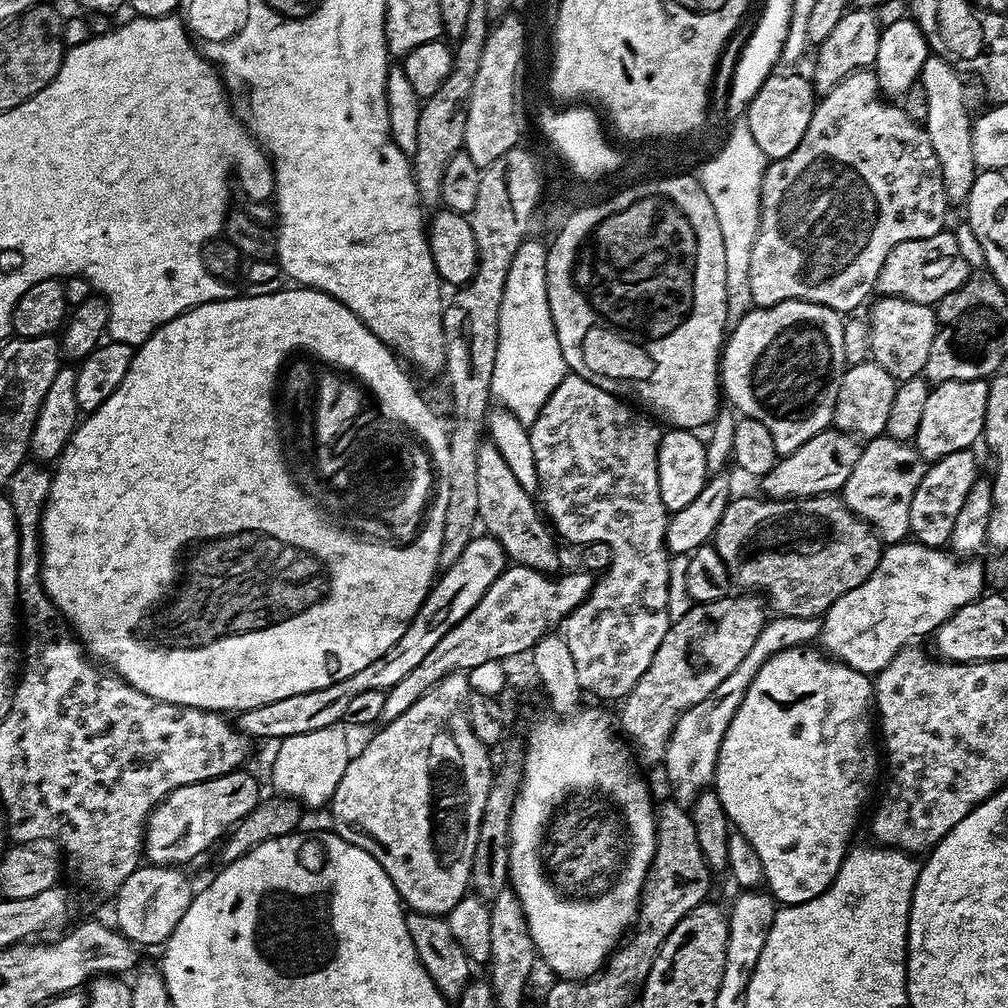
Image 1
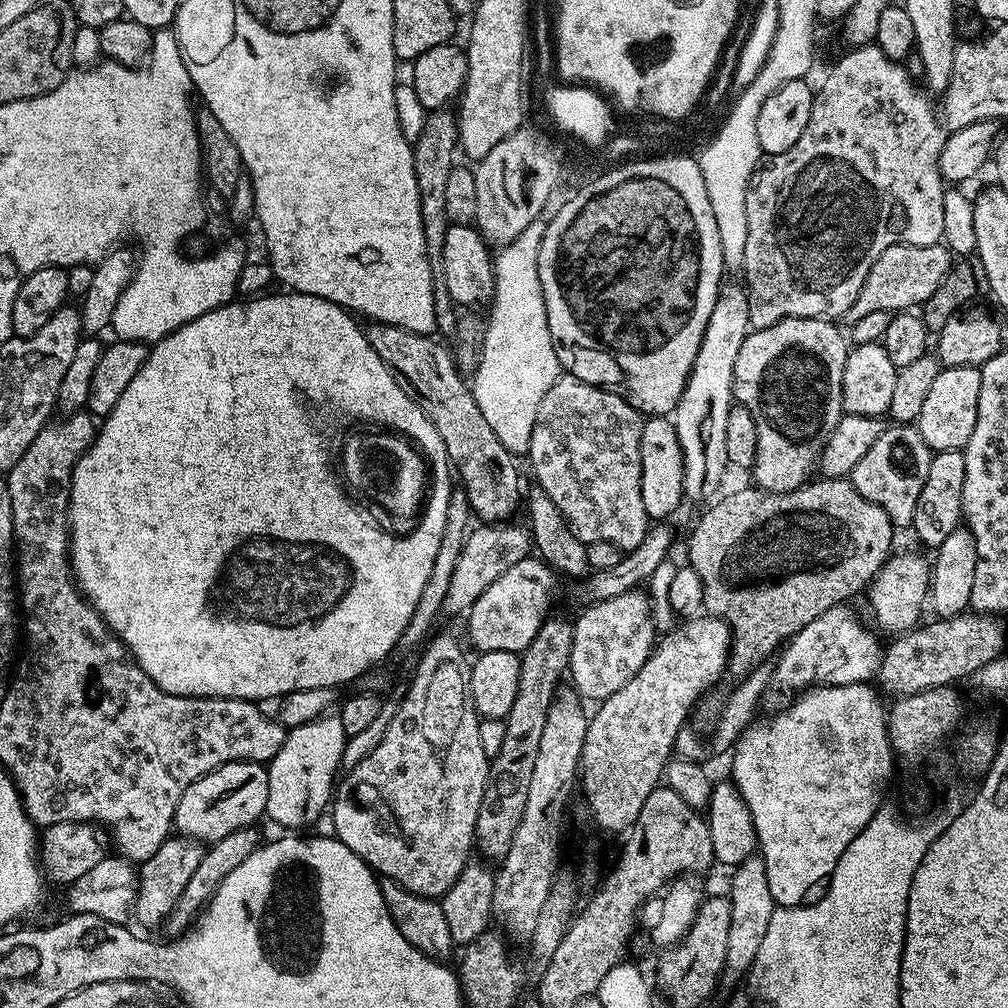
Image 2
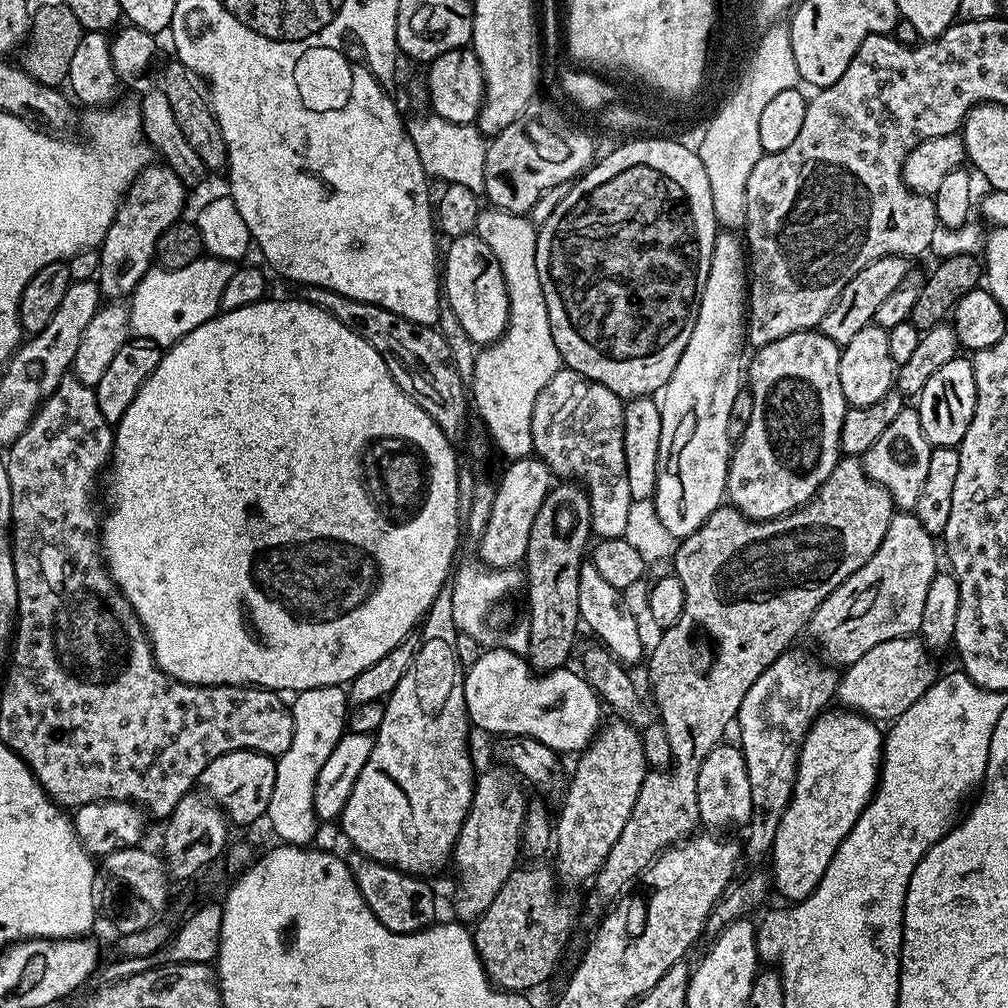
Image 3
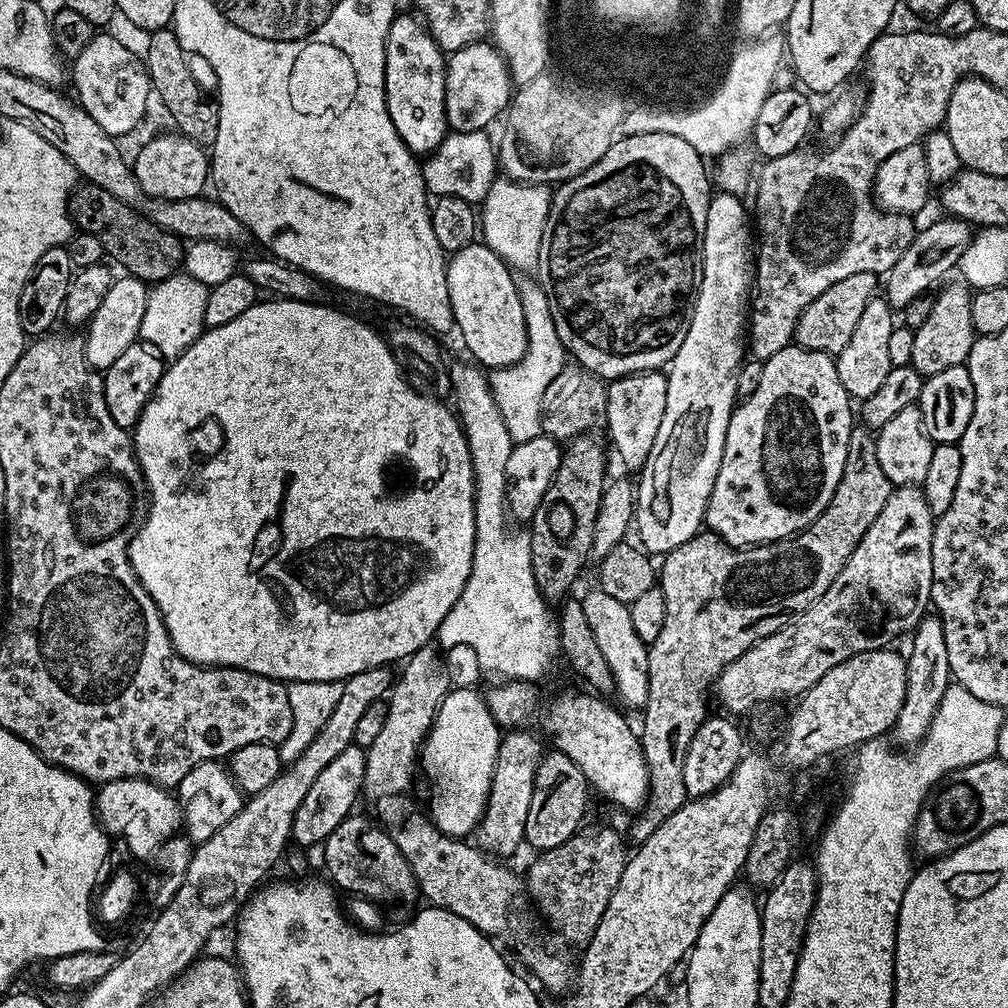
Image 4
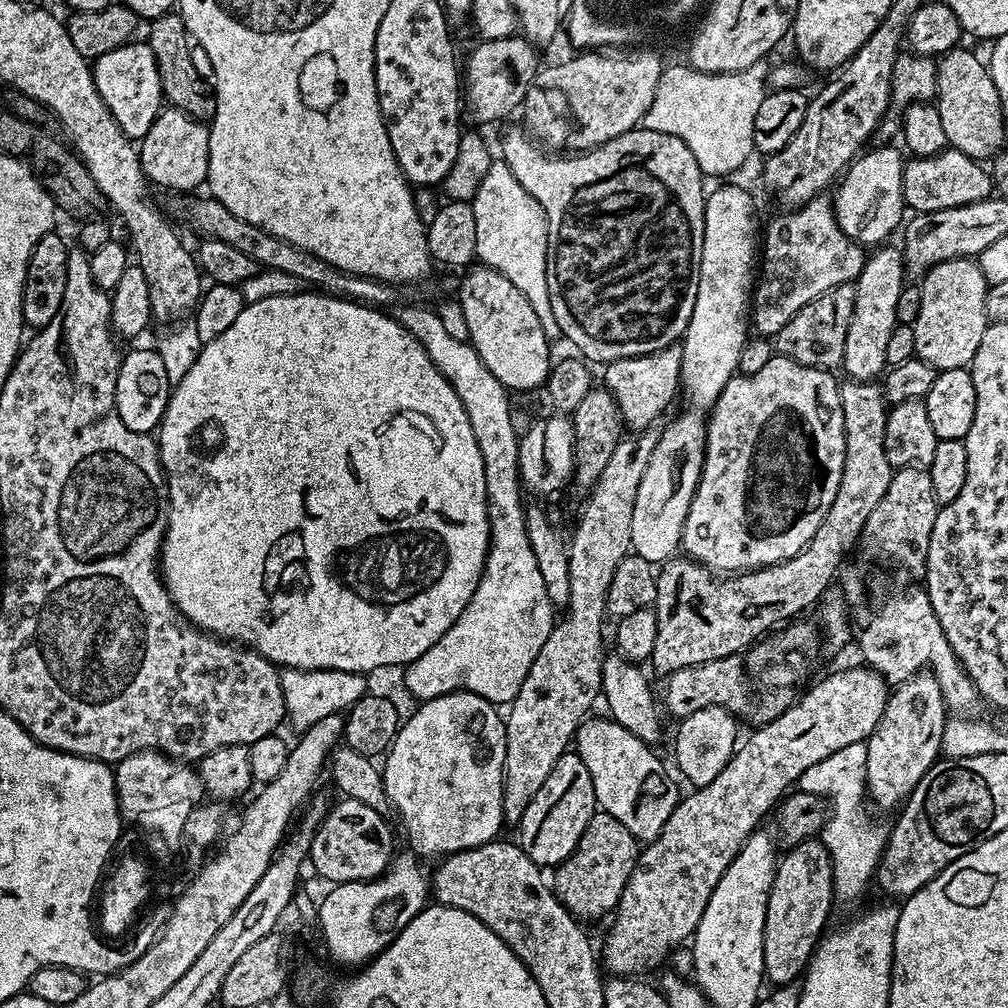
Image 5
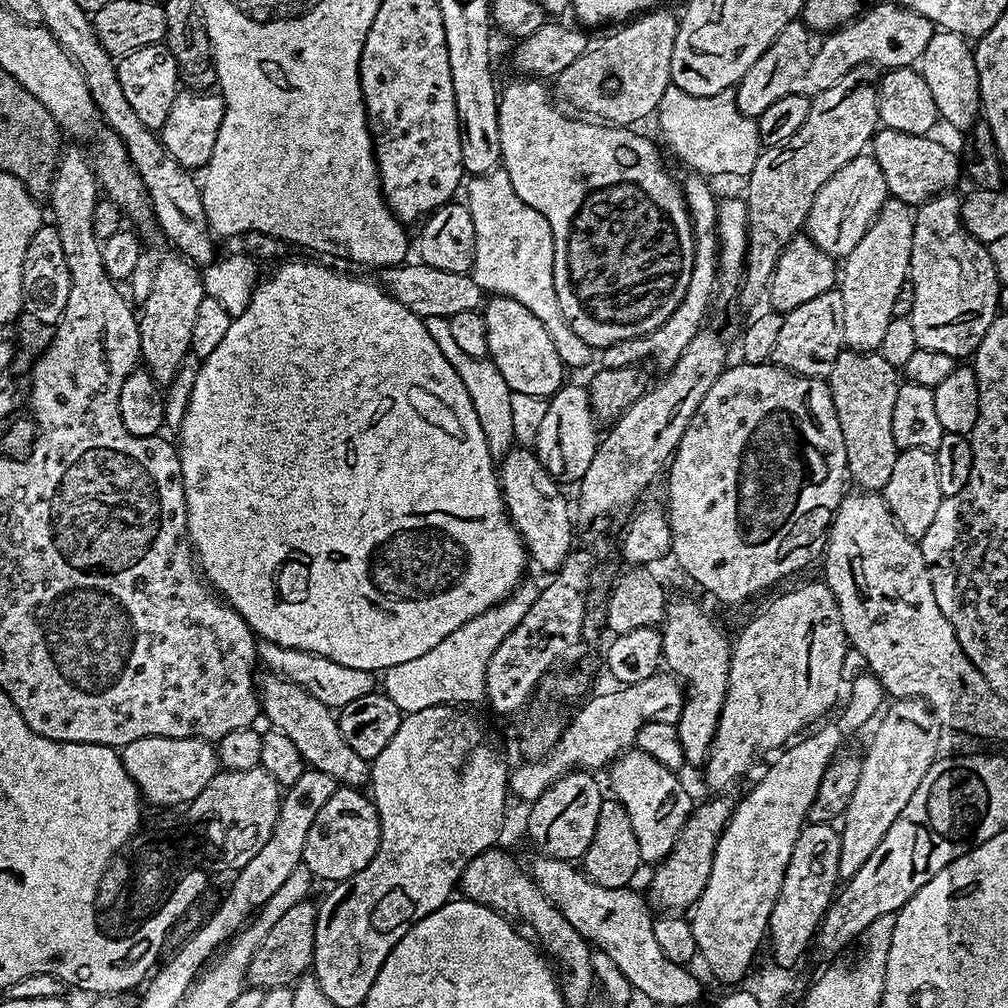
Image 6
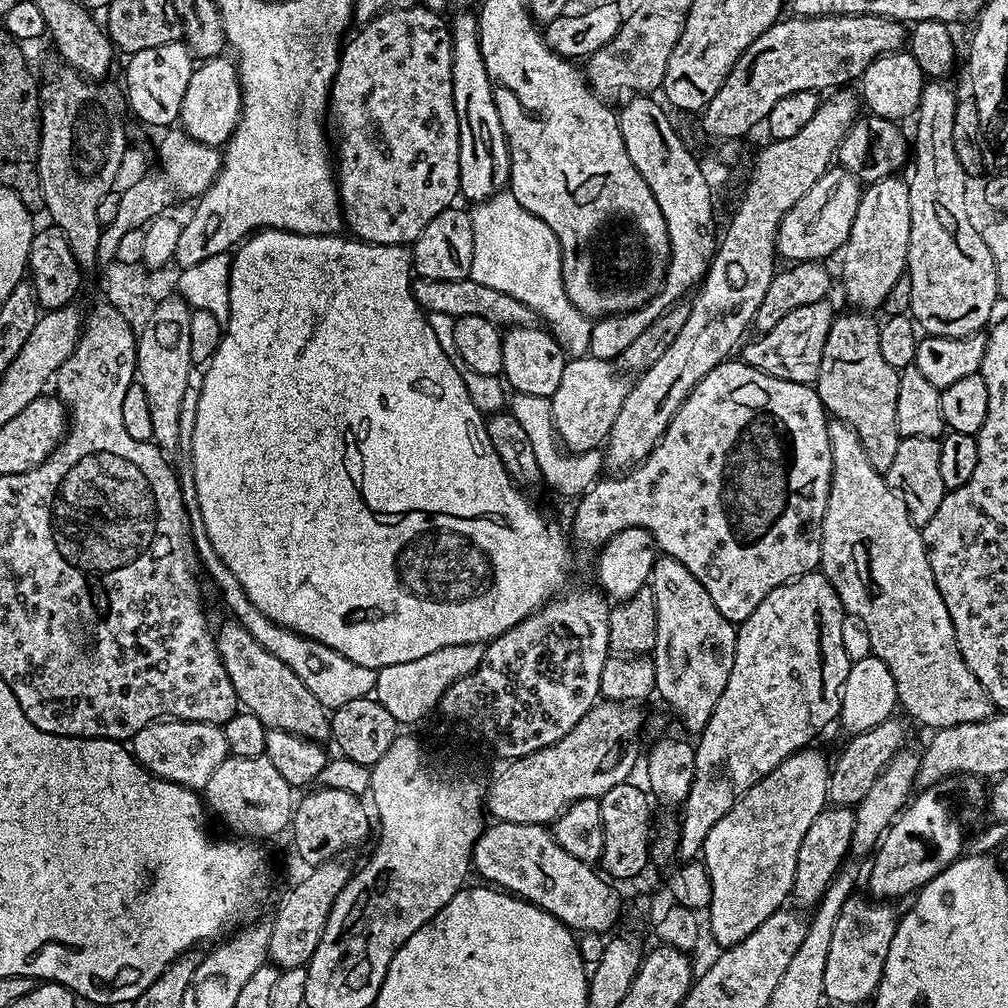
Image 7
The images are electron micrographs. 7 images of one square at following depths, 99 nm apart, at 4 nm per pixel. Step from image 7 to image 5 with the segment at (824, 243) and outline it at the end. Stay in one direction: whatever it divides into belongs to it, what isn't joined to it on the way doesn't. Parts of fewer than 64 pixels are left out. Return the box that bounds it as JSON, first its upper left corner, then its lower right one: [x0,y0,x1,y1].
[834,148,906,246]

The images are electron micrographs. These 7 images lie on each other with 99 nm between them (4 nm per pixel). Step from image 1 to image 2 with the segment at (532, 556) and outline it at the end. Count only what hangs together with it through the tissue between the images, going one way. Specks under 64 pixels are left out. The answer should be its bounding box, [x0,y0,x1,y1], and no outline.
[365,322,522,523]

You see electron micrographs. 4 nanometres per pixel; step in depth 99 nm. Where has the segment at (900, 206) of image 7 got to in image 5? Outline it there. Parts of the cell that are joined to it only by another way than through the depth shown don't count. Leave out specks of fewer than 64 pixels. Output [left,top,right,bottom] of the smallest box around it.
[842,247,906,381]

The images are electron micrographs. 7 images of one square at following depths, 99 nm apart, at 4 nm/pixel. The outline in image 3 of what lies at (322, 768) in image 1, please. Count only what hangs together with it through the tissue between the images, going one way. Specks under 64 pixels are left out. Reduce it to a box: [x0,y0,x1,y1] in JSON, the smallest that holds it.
[266,684,350,846]

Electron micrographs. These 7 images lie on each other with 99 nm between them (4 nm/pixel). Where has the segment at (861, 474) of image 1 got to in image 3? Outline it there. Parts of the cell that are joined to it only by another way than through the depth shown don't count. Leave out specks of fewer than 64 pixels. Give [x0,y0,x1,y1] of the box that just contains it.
[864,406,933,509]

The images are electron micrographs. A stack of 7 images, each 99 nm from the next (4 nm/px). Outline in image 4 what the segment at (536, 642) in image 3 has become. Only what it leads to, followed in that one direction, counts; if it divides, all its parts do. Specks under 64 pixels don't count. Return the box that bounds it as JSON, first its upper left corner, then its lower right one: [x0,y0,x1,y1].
[530,434,608,602]

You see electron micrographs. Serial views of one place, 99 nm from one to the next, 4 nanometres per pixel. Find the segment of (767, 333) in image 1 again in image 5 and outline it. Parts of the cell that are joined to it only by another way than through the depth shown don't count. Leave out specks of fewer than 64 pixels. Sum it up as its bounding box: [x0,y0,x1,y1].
[680,354,846,574]

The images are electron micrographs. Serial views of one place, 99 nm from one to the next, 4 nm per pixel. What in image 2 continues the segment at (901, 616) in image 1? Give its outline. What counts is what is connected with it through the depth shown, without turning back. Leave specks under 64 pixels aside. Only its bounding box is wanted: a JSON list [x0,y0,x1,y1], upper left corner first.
[771,606,882,694]

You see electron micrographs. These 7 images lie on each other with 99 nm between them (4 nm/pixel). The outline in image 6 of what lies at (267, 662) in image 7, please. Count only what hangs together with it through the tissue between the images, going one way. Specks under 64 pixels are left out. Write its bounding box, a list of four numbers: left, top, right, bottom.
[258,674,372,789]

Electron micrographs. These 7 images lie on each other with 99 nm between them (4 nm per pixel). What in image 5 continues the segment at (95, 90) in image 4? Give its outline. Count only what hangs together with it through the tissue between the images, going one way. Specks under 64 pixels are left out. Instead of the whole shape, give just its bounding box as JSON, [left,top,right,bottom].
[91,42,165,142]

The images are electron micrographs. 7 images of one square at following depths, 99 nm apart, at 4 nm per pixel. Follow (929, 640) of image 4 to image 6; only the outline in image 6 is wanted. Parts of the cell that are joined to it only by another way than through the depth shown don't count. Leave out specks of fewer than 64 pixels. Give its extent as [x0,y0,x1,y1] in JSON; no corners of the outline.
[838,699,942,882]

